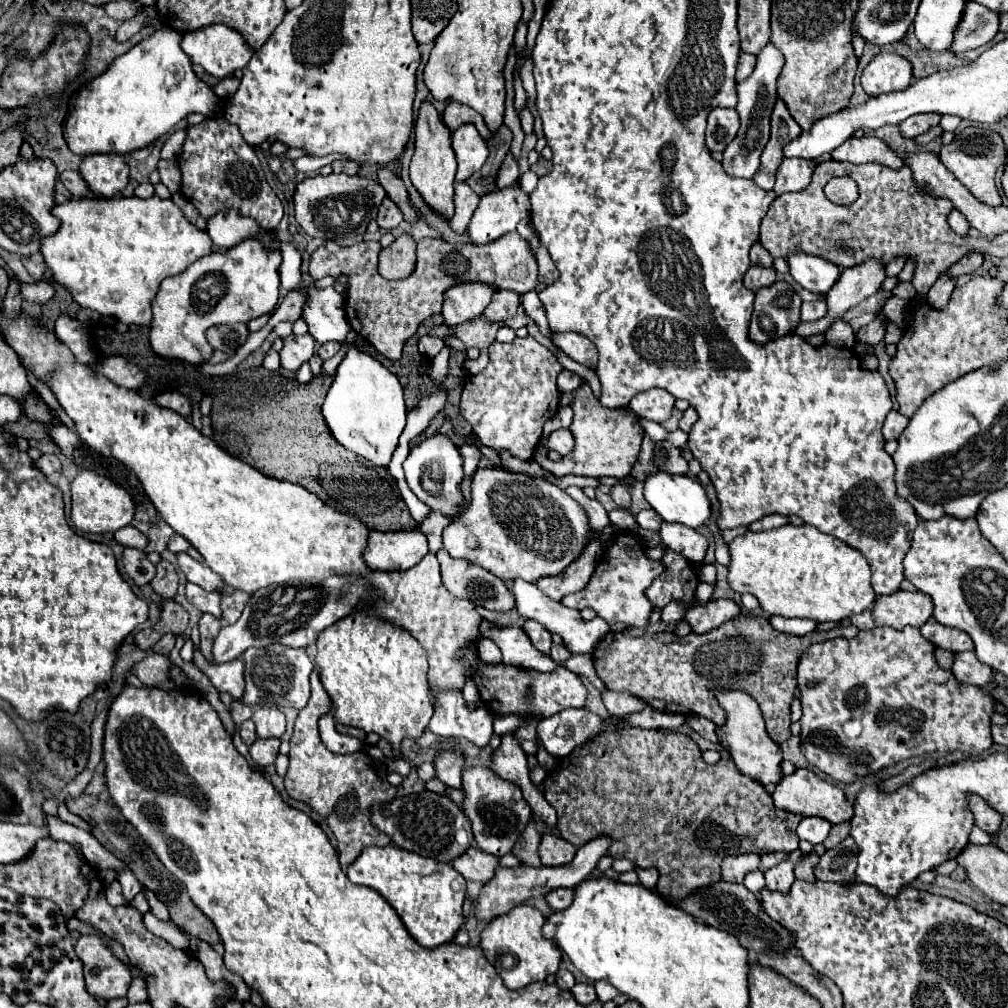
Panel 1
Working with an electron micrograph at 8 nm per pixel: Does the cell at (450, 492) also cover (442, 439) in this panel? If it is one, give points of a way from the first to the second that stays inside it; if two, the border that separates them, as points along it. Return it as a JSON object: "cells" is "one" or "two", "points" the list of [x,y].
{"cells":"one","points":[[449,466]]}

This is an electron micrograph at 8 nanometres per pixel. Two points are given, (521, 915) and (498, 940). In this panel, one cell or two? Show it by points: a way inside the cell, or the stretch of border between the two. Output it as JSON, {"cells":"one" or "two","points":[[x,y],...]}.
{"cells":"one","points":[[501,944]]}

